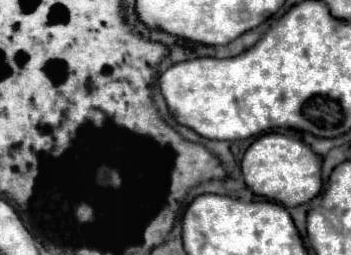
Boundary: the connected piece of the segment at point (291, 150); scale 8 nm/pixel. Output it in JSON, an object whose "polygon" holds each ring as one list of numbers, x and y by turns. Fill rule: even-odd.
{"polygon":[[265,133,255,139,243,155,241,171,247,187,255,195,283,203,285,207,303,205,321,191,321,157,315,155,303,141,281,133]]}

